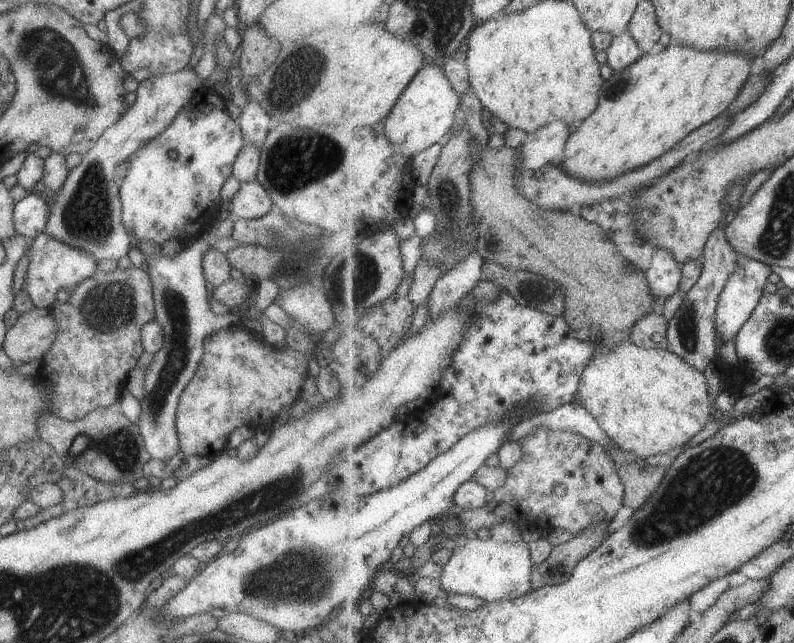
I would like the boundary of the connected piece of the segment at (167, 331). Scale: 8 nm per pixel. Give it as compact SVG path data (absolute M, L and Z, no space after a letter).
M203 239L185 242L183 250L173 258L161 253L151 255L149 259L152 296L154 302L154 318L161 326L163 344L154 352L147 370L143 372L143 400L140 402L141 412L134 422L143 438L145 450L151 458L166 460L180 450L174 418L183 387L193 378L203 352L203 340L216 330L239 326L242 324L238 311L224 315L216 315L209 310L205 277L202 271L202 260L205 251L211 245Z

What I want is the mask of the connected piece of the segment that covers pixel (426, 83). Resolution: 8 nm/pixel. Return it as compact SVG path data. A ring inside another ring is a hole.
M430 62L421 69L407 90L401 94L391 114L380 127L397 152L413 158L448 134L455 124L456 115L460 114L461 104L459 93L453 88L442 65L438 62Z

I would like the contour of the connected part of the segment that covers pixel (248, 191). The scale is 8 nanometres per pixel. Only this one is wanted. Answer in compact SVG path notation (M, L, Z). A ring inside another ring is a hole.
M240 182L239 189L230 198L232 218L256 219L274 211L273 202L259 182Z

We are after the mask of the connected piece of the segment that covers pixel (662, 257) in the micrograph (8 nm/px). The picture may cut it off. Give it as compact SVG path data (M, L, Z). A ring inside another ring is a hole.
M669 248L654 249L652 261L645 276L648 277L649 288L653 288L653 296L657 296L657 299L662 301L679 290L682 264Z

